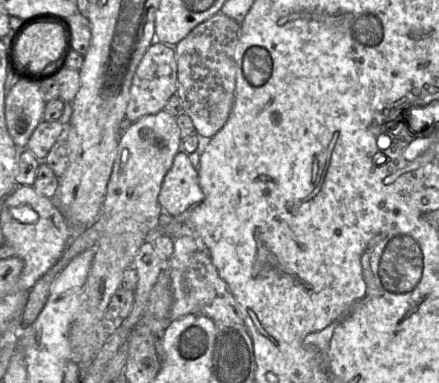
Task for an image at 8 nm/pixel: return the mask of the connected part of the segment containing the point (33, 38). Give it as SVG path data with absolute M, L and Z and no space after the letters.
M32 25L16 45L16 65L27 73L41 73L57 59L62 47L63 34L58 25Z

